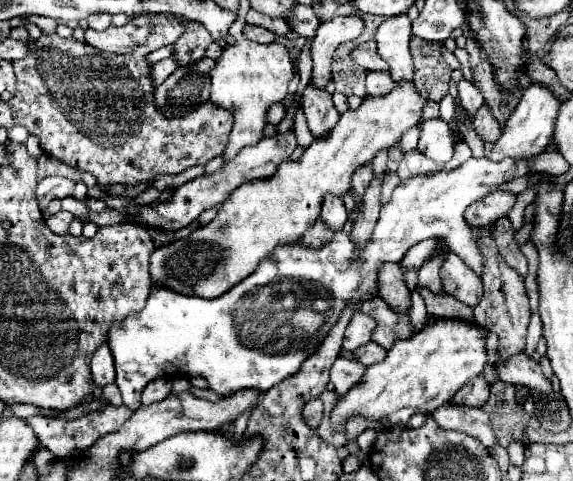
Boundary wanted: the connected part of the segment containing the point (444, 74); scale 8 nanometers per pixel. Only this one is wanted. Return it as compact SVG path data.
M432 50L428 56L420 54L416 56L416 70L414 70L414 84L418 90L426 94L428 100L440 102L448 94L448 84L450 84L450 74L452 70L448 68L442 58Z

